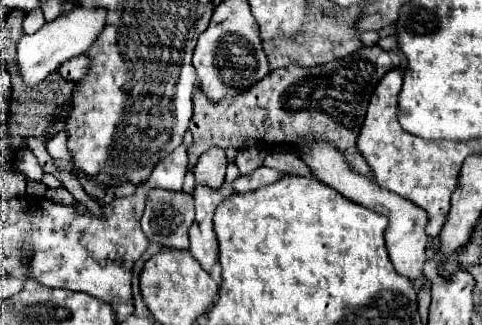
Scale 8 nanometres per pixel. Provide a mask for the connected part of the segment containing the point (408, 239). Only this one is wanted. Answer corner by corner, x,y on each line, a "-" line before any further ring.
309,139
301,159
313,169
313,173
319,181
323,181
325,185
331,185
333,189
341,191
343,197
347,197
347,199
363,205
363,207
369,207
371,211
375,211
379,215
385,215
389,219
385,241
387,241
389,259
393,263
395,271
409,277
409,279
423,277
423,263
427,261
427,247
429,247
431,237
425,233
427,213
421,207
417,207
415,203
403,199
399,195
395,195
393,191
387,191
387,189
379,187
375,181
371,181
367,177
355,175
355,171
351,171
351,167
347,167
345,159
339,155
339,151
335,151
335,147
331,143

